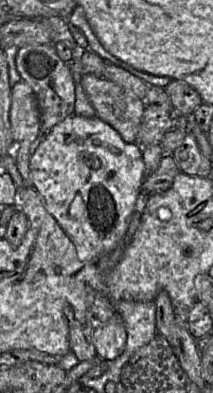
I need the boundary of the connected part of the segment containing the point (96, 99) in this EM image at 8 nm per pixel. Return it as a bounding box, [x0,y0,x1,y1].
[81,74,145,143]

